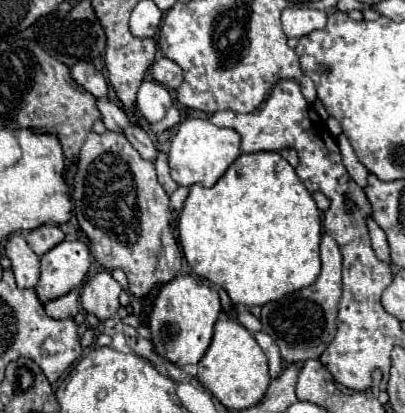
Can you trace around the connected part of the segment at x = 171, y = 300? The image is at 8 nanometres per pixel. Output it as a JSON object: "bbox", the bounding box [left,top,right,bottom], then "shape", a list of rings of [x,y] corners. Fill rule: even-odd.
{"bbox":[148,276,222,366],"shape":[[[176,276],[162,286],[148,318],[154,352],[176,366],[198,364],[212,342],[212,328],[222,312],[218,288],[198,276]]]}

